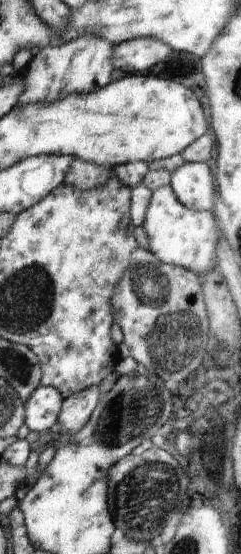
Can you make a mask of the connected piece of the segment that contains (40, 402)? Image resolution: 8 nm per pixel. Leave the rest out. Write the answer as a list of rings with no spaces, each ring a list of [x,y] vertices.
[[[39,385],[27,399],[26,423],[29,430],[46,432],[53,428],[61,416],[65,398],[55,387]]]

